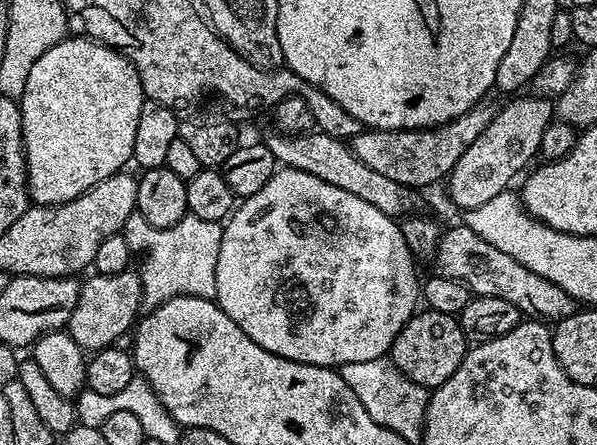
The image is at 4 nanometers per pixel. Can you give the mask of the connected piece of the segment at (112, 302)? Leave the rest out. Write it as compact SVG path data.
M125 270L119 274L91 273L80 288L80 300L76 300L76 308L70 317L68 333L76 344L80 344L87 352L105 350L119 341L122 333L129 331L139 317L142 300L142 281L133 270Z

